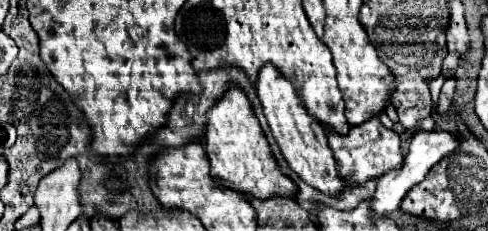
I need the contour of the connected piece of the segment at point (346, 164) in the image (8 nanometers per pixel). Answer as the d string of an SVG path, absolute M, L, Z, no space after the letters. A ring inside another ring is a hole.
M377 118L367 120L367 122L363 122L355 128L351 128L347 136L341 136L341 134L335 134L335 132L327 130L327 138L329 138L329 146L335 154L339 174L341 174L341 178L347 186L365 184L367 180L379 178L379 176L387 174L389 170L395 170L395 168L403 166L399 134L383 128L383 124Z

